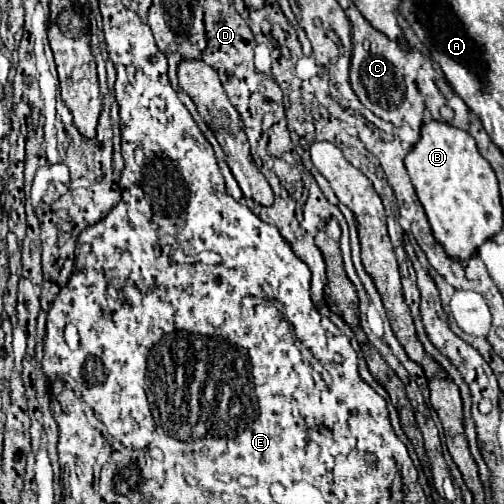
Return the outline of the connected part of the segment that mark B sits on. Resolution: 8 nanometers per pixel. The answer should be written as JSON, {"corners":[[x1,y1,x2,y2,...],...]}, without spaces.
{"corners":[[431,120,421,126,421,138,405,156,405,168,425,210,435,240,449,258,469,260,481,244,503,228,499,186,493,168,477,152,469,132]]}

